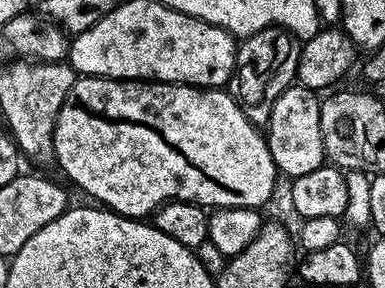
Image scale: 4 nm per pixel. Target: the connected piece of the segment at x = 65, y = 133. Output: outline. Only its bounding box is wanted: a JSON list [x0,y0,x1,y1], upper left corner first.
[53,75,277,220]

